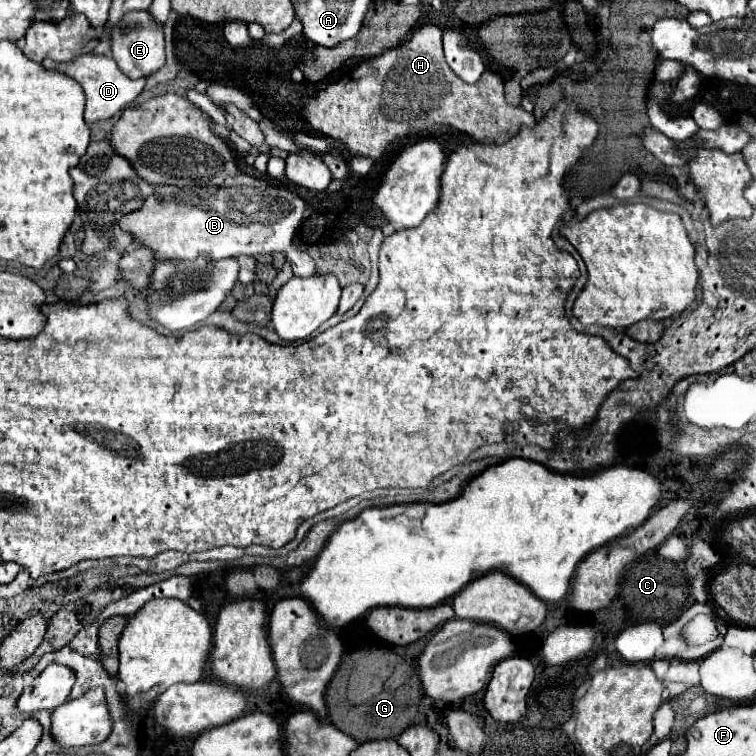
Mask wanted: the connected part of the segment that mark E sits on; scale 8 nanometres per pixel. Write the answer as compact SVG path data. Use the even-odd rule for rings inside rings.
M131 11L123 17L123 23L113 29L113 43L111 43L113 59L119 63L119 69L131 77L141 79L149 77L165 65L165 43L163 43L163 27L151 19L147 11Z

